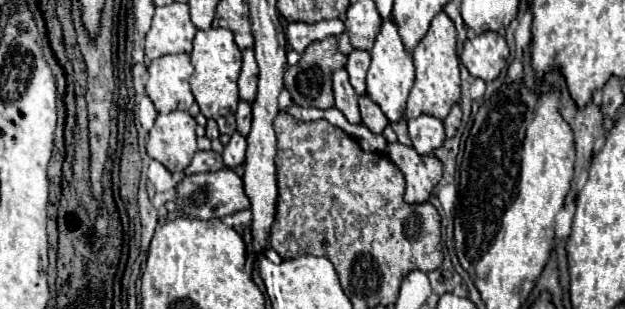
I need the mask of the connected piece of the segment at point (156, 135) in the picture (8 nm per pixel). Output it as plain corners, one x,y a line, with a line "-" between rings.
187,111
159,115
155,127
149,131
149,157
161,161
171,173
181,173
197,151
195,127
197,121

